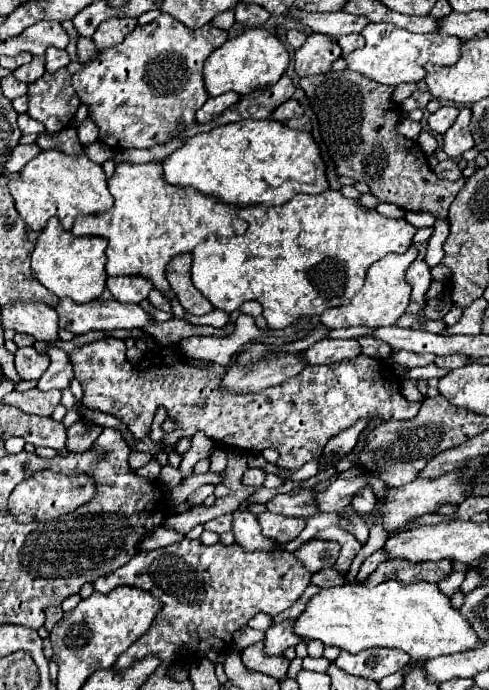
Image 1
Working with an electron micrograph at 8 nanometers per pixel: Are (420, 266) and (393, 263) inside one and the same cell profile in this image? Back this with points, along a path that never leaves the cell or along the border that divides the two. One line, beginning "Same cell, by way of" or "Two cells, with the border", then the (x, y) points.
Two cells, with the border (406, 313), (411, 298), (411, 286), (405, 279), (405, 273), (408, 269), (408, 266), (410, 266), (410, 264), (412, 264), (414, 260), (417, 260)

